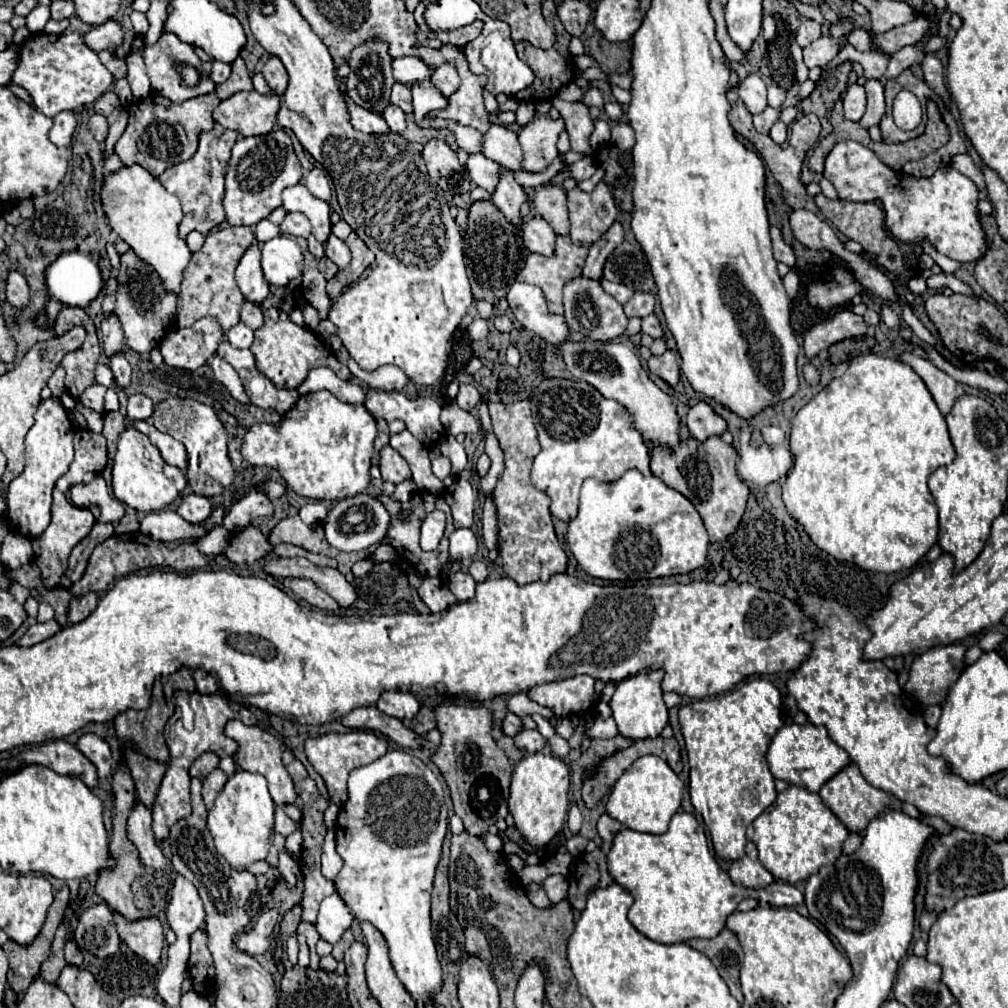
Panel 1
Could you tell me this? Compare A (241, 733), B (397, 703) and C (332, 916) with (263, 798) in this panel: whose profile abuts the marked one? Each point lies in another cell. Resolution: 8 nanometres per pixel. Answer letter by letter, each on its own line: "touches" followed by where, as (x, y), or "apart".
A: touches (264, 779)
B: apart
C: apart

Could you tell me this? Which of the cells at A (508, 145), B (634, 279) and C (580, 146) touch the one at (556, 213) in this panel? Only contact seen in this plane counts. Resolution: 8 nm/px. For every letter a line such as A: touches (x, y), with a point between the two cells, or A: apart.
A: apart
B: apart
C: apart

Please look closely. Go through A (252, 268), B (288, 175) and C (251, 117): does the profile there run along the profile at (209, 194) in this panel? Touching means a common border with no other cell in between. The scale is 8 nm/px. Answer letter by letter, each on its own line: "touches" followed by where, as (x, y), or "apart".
A: apart
B: touches (224, 179)
C: touches (228, 128)

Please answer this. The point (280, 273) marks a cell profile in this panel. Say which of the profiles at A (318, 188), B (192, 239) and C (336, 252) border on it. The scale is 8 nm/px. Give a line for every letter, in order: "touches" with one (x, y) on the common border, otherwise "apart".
A: apart
B: apart
C: apart

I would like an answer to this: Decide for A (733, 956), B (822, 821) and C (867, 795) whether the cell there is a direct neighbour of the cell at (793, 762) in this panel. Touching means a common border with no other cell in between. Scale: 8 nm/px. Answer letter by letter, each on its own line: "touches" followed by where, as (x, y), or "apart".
A: apart
B: touches (804, 788)
C: touches (834, 776)

